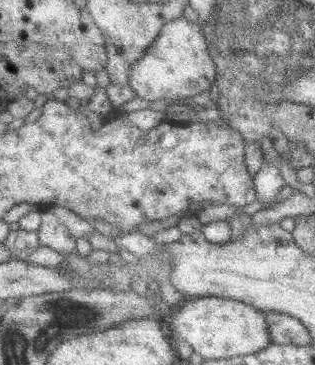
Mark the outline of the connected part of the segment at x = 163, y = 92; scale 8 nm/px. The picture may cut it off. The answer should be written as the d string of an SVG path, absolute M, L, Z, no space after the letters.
M187 20L170 22L162 36L145 50L145 55L133 64L130 86L145 100L171 100L172 103L190 101L192 96L209 92L217 79L217 63L209 53L209 43L198 22Z

